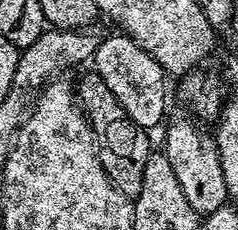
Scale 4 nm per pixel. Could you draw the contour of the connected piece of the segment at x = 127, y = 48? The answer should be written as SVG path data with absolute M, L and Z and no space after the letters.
M116 35L120 37L105 36L100 46L96 49L94 58L94 72L110 87L110 92L114 94L114 99L122 103L122 111L138 123L138 127L149 131L155 130L154 127L160 120L165 120L164 112L168 109L168 97L170 101L170 89L164 86L166 74L149 53L142 51L134 39L127 35Z

